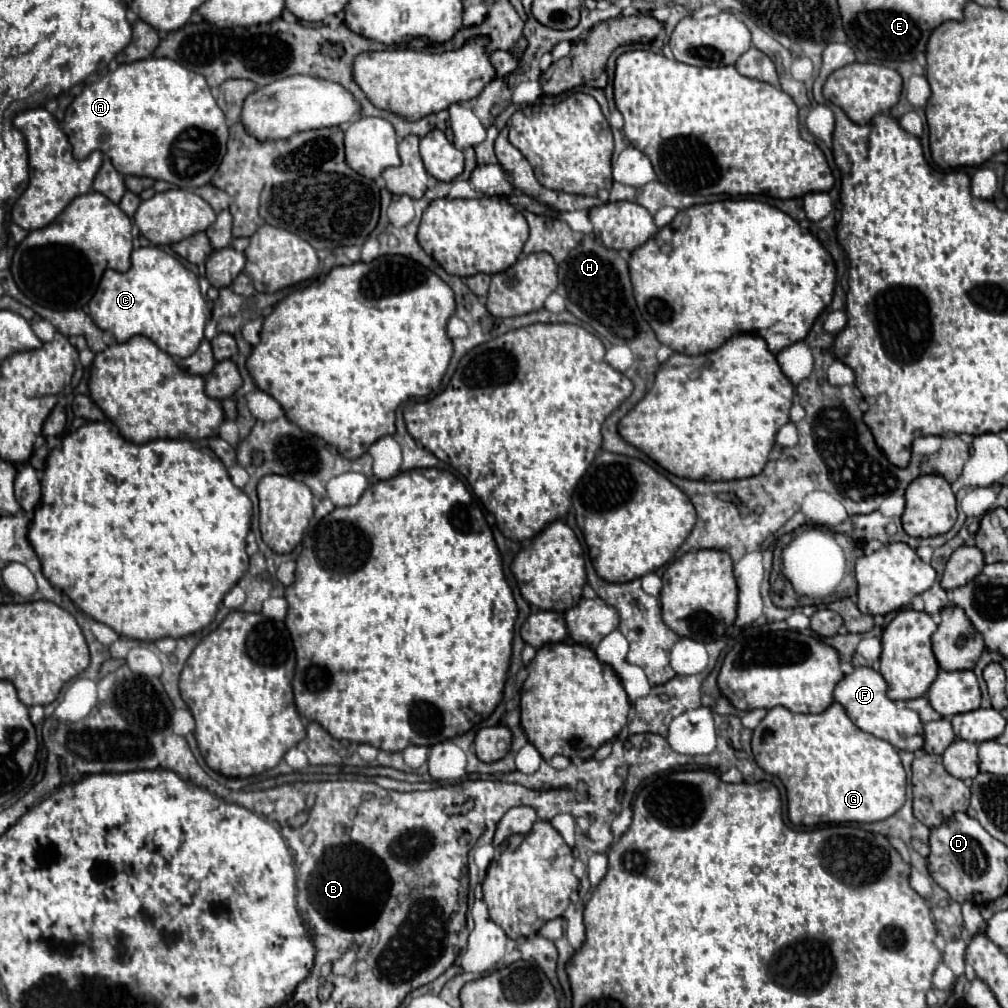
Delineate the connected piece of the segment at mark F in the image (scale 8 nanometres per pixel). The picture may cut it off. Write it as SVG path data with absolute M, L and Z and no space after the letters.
M855 667L853 673L845 675L835 691L833 699L845 707L849 713L849 719L861 729L867 731L879 739L889 741L895 749L905 749L905 751L917 751L923 747L923 727L921 719L913 709L907 709L891 699L887 699L887 683L879 675L879 671L871 667Z

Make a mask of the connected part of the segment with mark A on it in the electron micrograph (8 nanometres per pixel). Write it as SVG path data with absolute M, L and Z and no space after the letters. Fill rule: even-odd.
M149 57L119 65L115 71L109 71L97 81L85 85L83 93L67 107L61 129L73 147L75 159L85 159L91 151L99 149L113 161L121 175L163 179L179 185L181 189L197 189L211 183L221 159L225 157L225 143L229 135L225 115L211 95L205 77L165 57Z

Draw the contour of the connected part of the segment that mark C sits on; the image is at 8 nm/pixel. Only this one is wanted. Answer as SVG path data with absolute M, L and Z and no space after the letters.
M143 247L133 251L129 271L105 271L89 301L89 313L93 323L103 331L113 333L119 343L133 335L145 335L165 353L173 357L189 357L197 351L203 339L207 303L199 293L197 277L187 267L159 247Z

